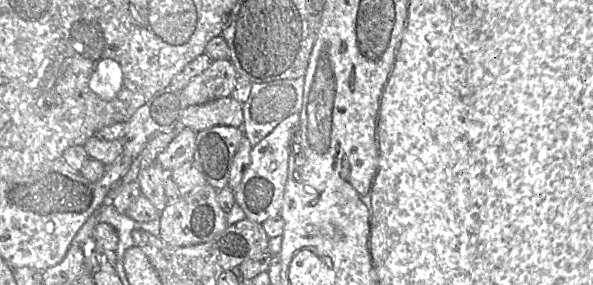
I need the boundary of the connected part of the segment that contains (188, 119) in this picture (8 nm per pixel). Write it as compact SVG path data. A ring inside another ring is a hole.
M230 96L187 106L180 118L180 128L189 128L195 132L218 125L242 129L243 120L242 104Z

